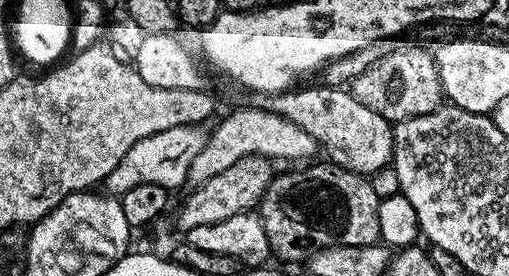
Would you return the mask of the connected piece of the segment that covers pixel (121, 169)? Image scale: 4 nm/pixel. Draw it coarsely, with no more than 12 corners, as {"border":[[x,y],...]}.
{"border":[[202,126],[141,137],[109,173],[112,196],[184,186]]}

